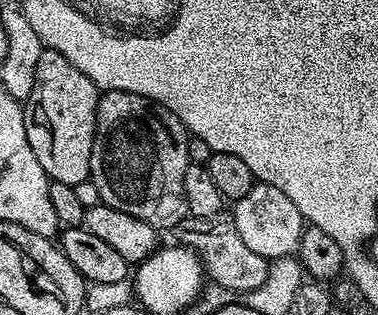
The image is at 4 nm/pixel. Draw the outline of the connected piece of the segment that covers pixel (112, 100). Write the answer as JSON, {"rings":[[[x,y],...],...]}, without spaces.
{"rings":[[[104,90],[99,95],[97,104],[97,116],[95,117],[95,139],[93,140],[93,152],[91,153],[91,176],[89,181],[97,186],[97,192],[100,193],[100,203],[109,208],[117,208],[117,212],[129,212],[129,216],[137,216],[137,220],[145,220],[154,230],[166,232],[174,231],[180,224],[188,221],[187,205],[185,204],[185,168],[189,164],[189,148],[187,147],[188,132],[167,110],[156,108],[147,99],[137,96],[133,92],[124,90]]]}

